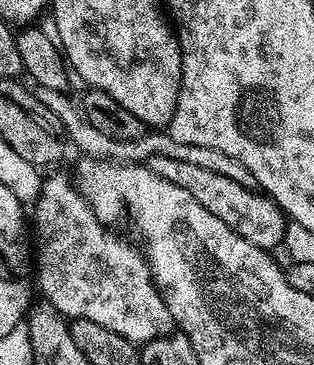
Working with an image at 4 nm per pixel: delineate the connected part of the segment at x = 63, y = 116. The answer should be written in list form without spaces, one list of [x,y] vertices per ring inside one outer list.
[[[38,88],[37,94],[41,105],[49,109],[61,121],[66,138],[75,142],[75,147],[83,157],[98,157],[101,159],[110,159],[116,163],[142,163],[146,164],[149,157],[173,157],[173,161],[186,161],[189,165],[197,165],[200,169],[209,169],[209,173],[221,173],[221,177],[229,177],[241,185],[249,188],[256,186],[253,173],[241,165],[229,153],[221,153],[221,149],[209,149],[209,145],[185,145],[185,141],[173,141],[173,137],[159,129],[148,130],[139,139],[133,141],[113,141],[106,133],[100,133],[93,129],[89,121],[83,116],[82,110],[70,99],[70,94],[54,91],[53,89]]]

